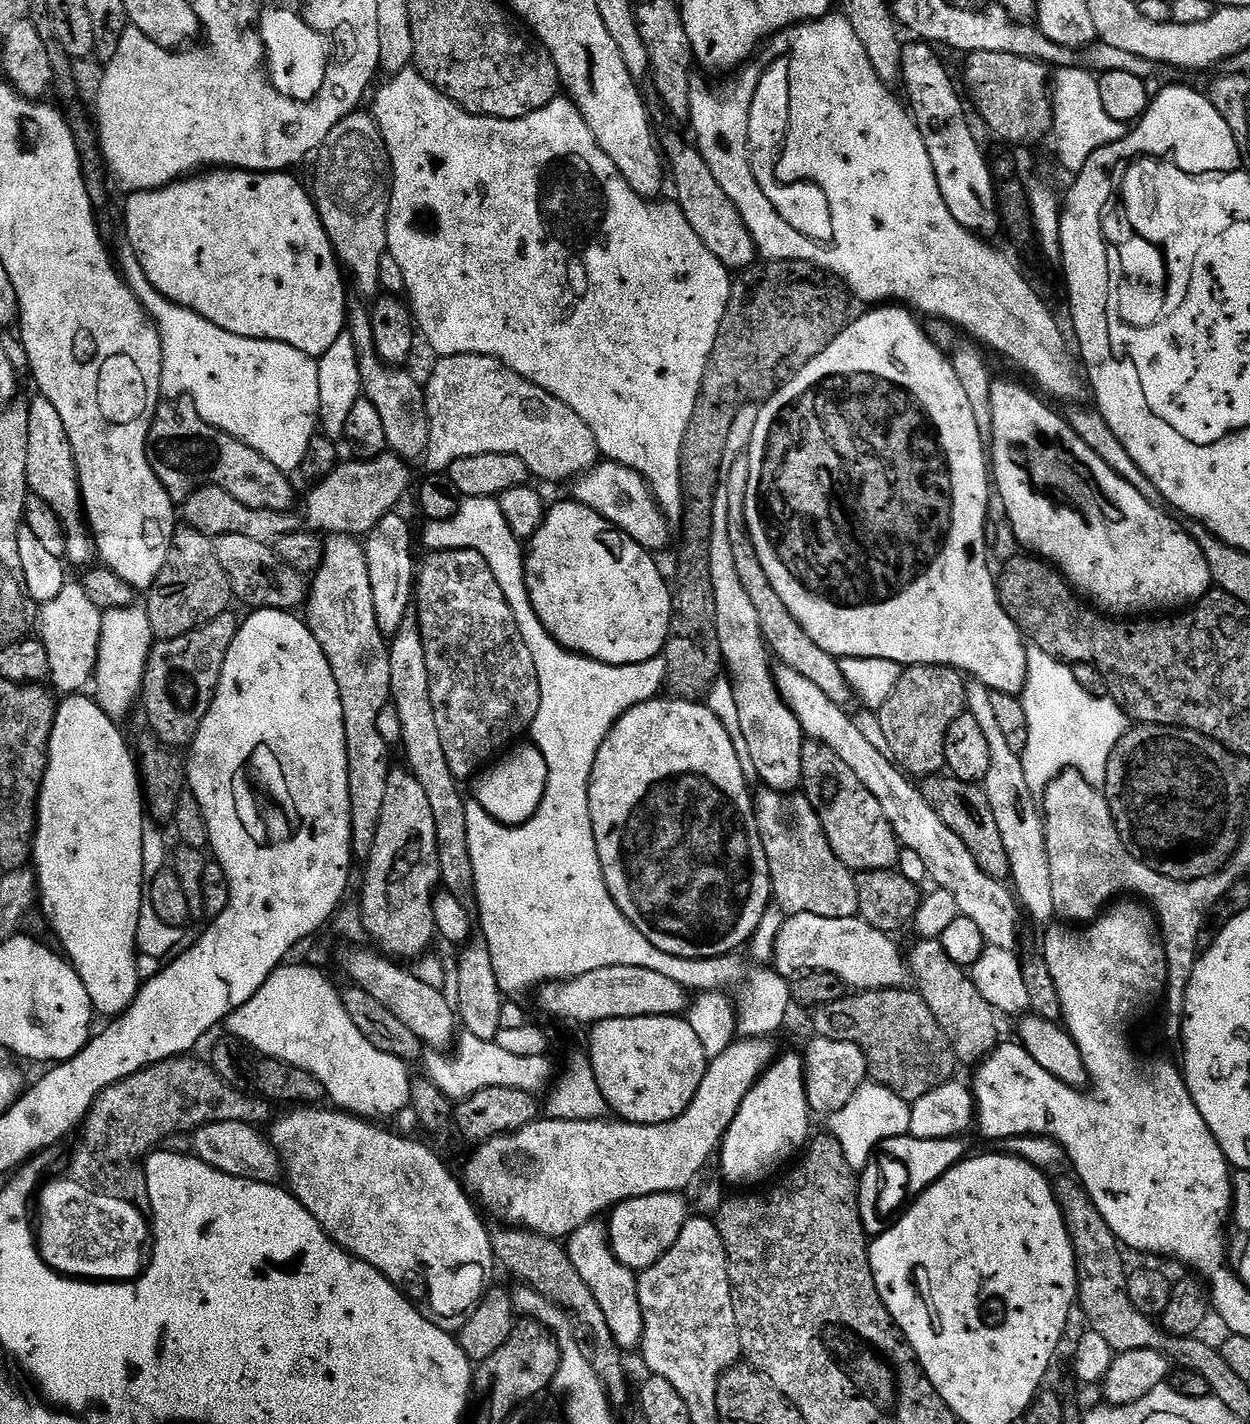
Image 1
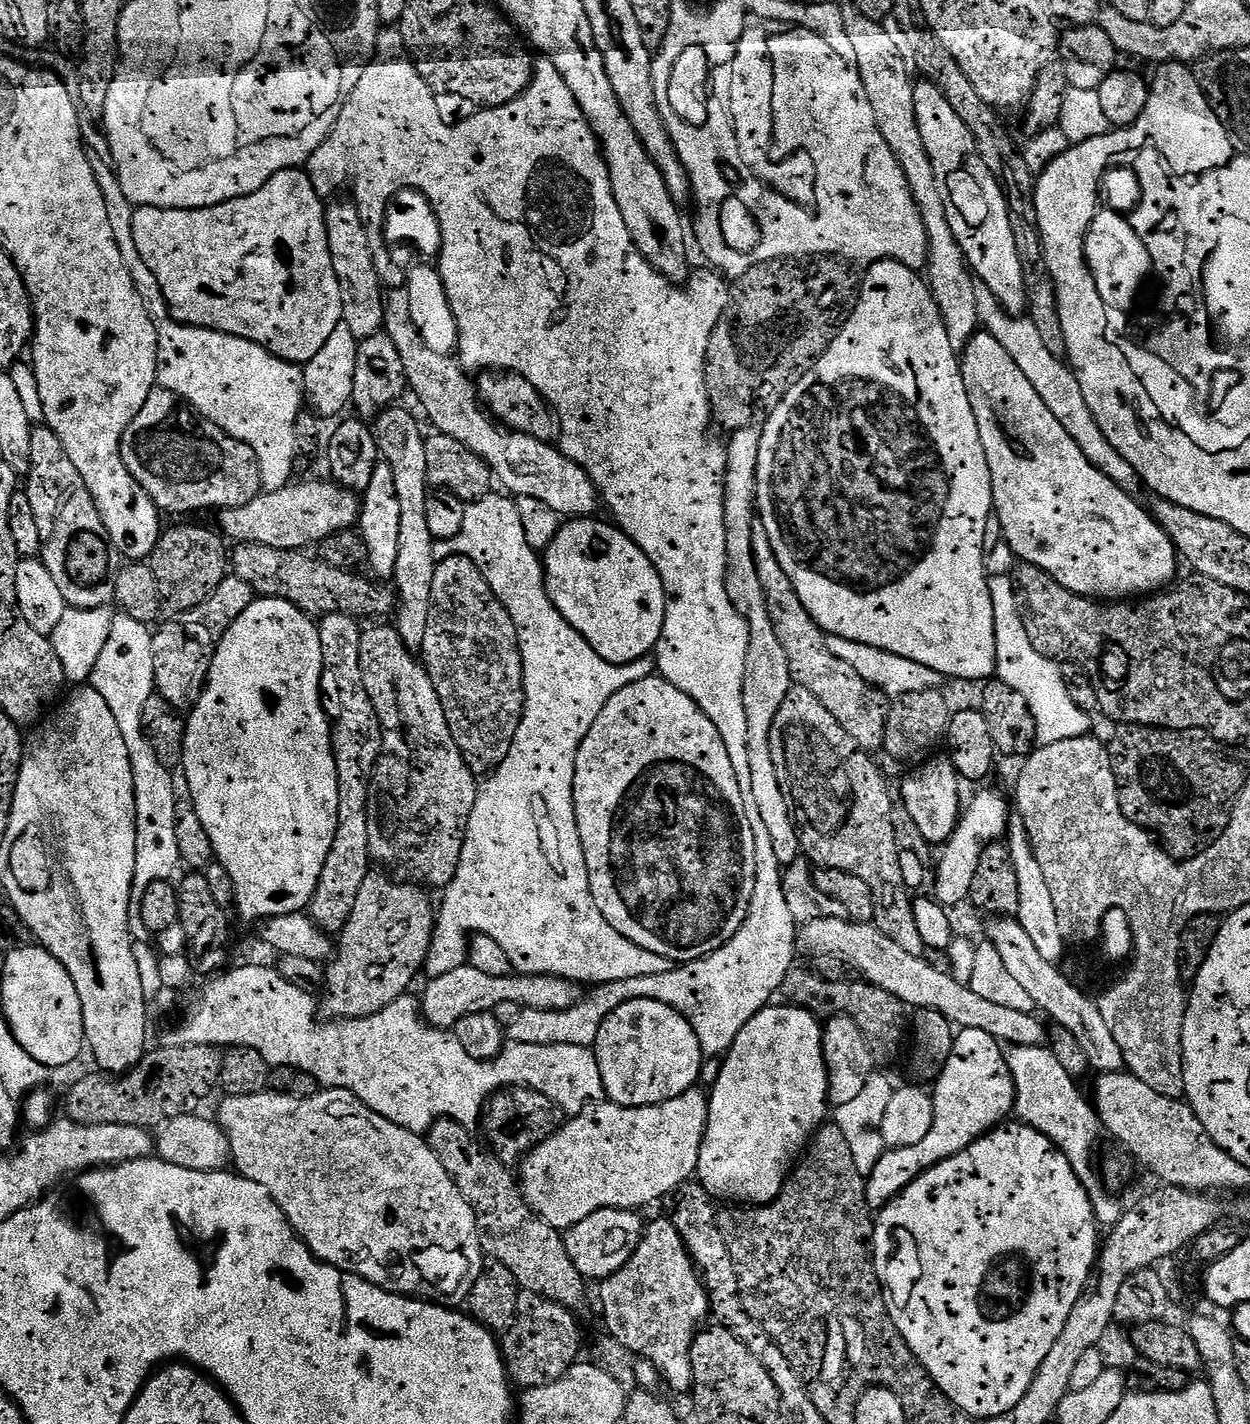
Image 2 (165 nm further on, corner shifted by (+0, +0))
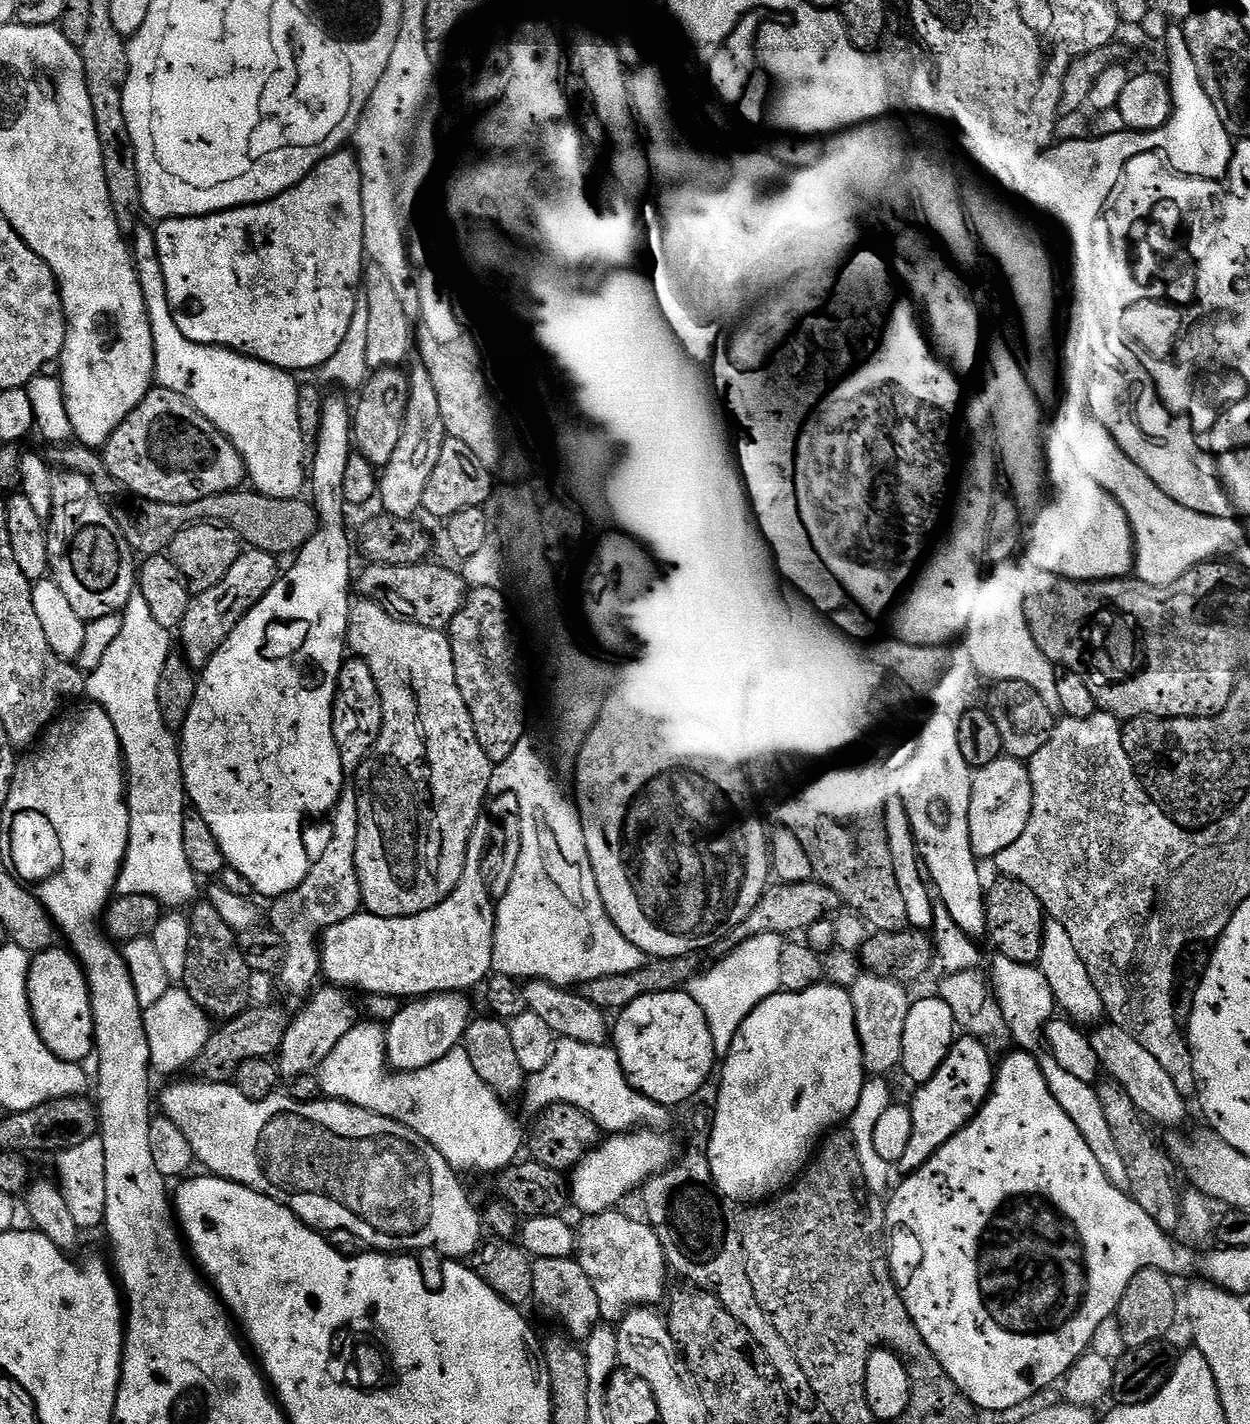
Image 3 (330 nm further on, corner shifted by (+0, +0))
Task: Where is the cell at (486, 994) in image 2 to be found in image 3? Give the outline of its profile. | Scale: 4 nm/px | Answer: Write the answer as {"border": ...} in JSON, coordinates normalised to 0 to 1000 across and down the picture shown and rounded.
{"border":[[[352,697],[350,699],[340,699],[330,702],[314,717],[310,717],[309,727],[310,729],[310,746],[318,753],[330,753],[338,751],[347,746],[350,746],[358,739],[362,739],[366,732],[370,731],[371,725],[376,718],[374,713],[374,699],[367,697]]]}

